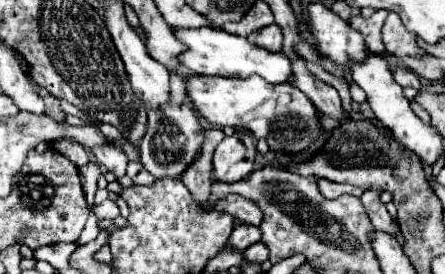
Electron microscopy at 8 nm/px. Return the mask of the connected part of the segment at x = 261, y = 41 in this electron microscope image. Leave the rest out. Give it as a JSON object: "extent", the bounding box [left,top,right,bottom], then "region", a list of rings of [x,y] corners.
{"extent":[247,24,283,50],"region":[[[271,24],[271,26],[265,26],[265,28],[249,34],[247,38],[251,42],[255,42],[257,46],[265,46],[267,50],[281,50],[283,34],[281,34],[281,28],[277,24]]]}

